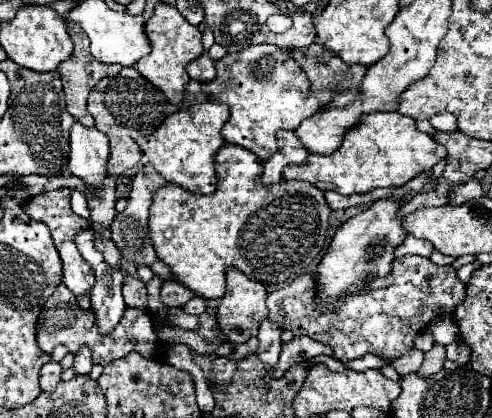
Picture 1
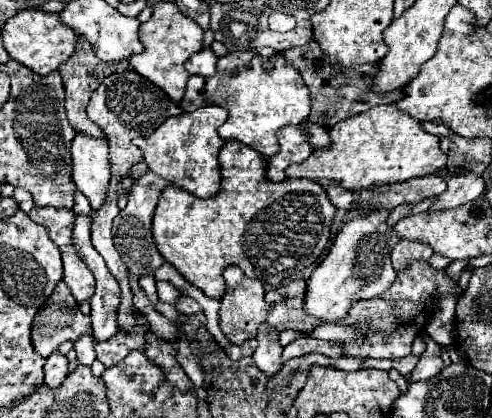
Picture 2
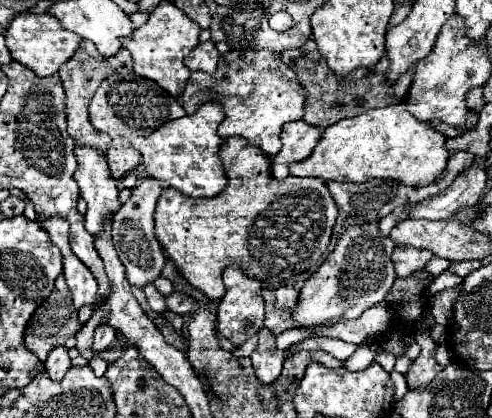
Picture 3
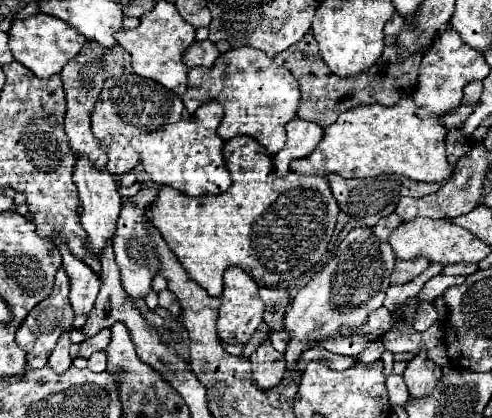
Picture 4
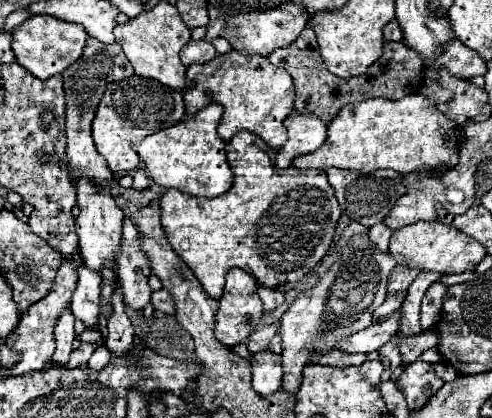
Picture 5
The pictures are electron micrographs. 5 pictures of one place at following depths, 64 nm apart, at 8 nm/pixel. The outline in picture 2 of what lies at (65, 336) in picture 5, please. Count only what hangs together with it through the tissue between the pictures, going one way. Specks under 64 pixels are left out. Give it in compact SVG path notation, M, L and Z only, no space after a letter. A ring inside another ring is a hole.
M54 352L52 356L48 356L46 364L44 364L44 384L48 388L56 388L62 384L62 380L66 378L68 372L68 360L66 356Z

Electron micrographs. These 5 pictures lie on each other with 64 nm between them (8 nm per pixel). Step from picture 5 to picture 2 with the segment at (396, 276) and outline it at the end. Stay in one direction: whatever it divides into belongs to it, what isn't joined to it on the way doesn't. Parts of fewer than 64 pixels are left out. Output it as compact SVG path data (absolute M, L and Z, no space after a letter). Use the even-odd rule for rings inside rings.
M400 240L392 250L392 266L396 270L404 270L412 260L416 260L416 258L428 260L432 254L434 254L434 250L424 242Z

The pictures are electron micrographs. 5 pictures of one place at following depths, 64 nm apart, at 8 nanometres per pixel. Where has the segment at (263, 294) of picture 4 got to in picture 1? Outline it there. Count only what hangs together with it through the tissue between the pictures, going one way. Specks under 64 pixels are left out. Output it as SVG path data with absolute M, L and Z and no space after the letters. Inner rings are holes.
M424 256L394 258L392 272L384 278L372 278L368 284L370 284L370 292L344 294L344 300L340 300L338 306L318 308L316 306L316 278L314 274L302 274L290 286L268 294L268 300L266 300L268 318L280 320L280 324L284 324L284 330L290 330L296 336L310 336L312 340L318 340L330 346L334 350L332 358L340 362L360 358L366 352L394 360L406 354L414 346L414 338L420 330L424 330L434 318L454 312L456 306L462 304L466 298L466 284L460 282L460 278L456 276L456 270L452 266L436 266L434 262L430 262L430 258L424 258Z

